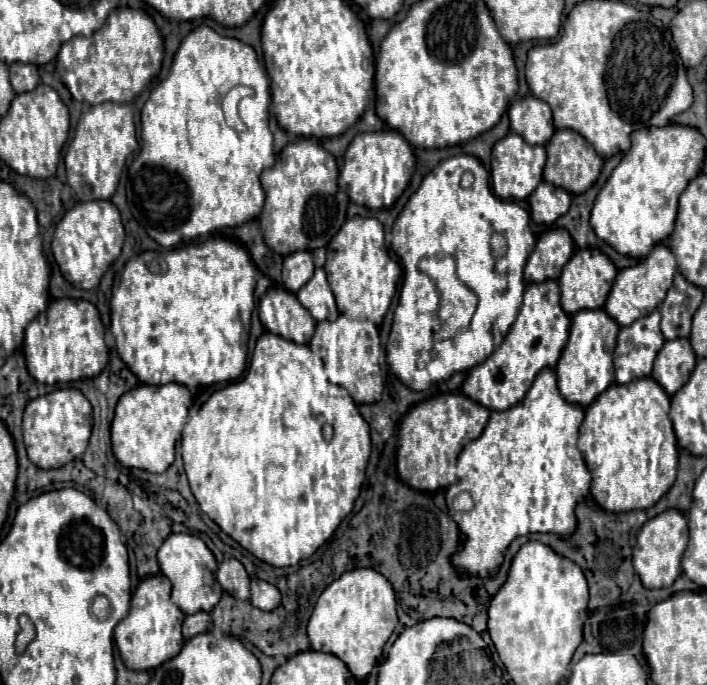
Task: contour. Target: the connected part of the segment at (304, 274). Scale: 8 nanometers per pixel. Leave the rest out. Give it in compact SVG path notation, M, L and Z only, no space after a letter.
M297 251L283 261L283 285L287 291L297 293L311 277L315 265L309 251Z

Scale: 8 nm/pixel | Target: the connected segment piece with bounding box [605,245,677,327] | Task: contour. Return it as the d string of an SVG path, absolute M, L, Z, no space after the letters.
M657 245L647 255L647 259L643 259L641 263L637 263L633 267L627 267L627 269L619 271L619 275L617 275L617 279L613 283L613 289L611 289L609 297L607 297L607 303L605 303L607 315L621 327L649 315L665 299L665 293L673 285L675 271L677 271L677 261L675 261L675 255L671 253L671 249L667 245Z

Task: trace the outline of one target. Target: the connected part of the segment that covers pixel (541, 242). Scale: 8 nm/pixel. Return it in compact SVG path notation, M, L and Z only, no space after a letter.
M549 229L537 239L537 247L525 265L525 281L541 283L559 279L563 265L571 259L575 243L565 229Z

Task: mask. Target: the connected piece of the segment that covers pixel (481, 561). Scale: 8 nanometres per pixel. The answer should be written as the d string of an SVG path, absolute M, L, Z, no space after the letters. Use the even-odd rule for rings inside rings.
M551 369L537 373L531 389L527 395L507 411L493 411L489 423L481 435L473 443L465 445L457 459L459 481L447 489L447 507L453 521L459 525L461 533L465 535L463 549L451 555L451 565L457 569L459 577L479 577L491 579L499 573L501 563L505 559L505 551L509 549L511 541L519 535L527 533L557 533L563 539L571 537L577 529L575 505L581 497L589 493L591 473L583 461L581 451L577 449L579 427L583 423L583 409L573 407L561 399L557 391L557 377ZM469 491L473 497L471 511L453 511L451 503L461 493Z

